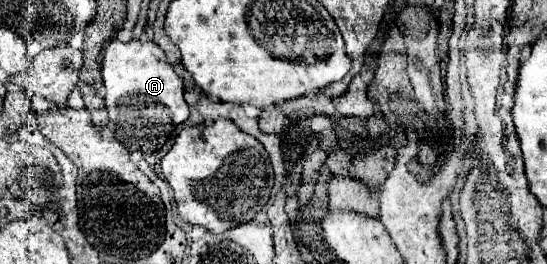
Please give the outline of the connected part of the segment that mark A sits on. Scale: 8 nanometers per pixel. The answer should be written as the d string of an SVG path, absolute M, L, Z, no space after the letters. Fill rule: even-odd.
M112 40L104 50L102 80L106 88L106 110L114 124L116 138L128 150L152 154L160 150L170 134L188 120L190 110L184 102L184 84L174 68L168 64L166 54L154 42L130 40L128 44Z

